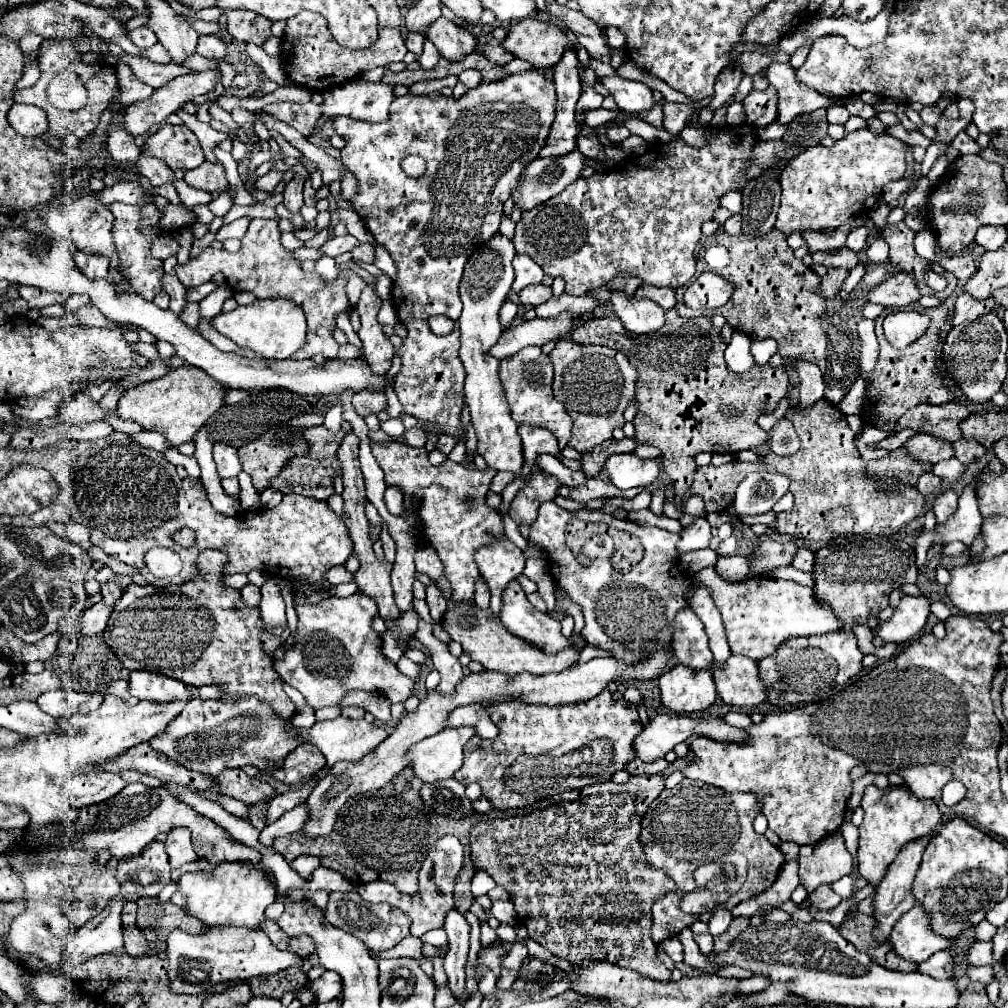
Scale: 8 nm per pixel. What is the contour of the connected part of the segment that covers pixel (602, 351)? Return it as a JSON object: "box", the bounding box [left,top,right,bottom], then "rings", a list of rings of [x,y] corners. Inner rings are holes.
{"box":[549,339,637,453],"rings":[[[561,339],[549,353],[549,359],[555,365],[553,395],[573,419],[573,435],[567,445],[585,453],[609,441],[613,429],[625,425],[623,411],[635,397],[637,369],[629,363],[627,355],[603,345],[577,345]]]}

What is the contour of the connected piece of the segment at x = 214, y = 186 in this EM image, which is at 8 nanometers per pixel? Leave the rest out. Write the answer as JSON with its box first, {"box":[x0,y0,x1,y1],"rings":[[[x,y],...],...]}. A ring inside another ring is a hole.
{"box":[185,161,227,193],"rings":[[[205,161],[205,163],[201,163],[201,167],[185,173],[185,183],[189,183],[195,189],[209,191],[209,193],[223,191],[227,187],[225,167],[221,163]]]}

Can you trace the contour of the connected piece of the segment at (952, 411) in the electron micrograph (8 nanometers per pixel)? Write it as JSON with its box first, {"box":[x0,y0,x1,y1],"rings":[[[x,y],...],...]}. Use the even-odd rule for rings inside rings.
{"box":[891,403,969,441],"rings":[[[945,403],[945,405],[919,405],[907,411],[899,421],[897,427],[893,427],[891,435],[901,429],[913,429],[917,433],[929,433],[937,439],[945,441],[957,441],[961,439],[961,433],[957,429],[959,421],[969,415],[967,405],[961,403]]]}

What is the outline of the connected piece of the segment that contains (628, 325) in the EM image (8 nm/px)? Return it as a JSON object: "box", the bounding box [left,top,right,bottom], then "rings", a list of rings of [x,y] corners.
{"box":[611,293,665,333],"rings":[[[613,293],[611,305],[629,333],[651,333],[661,329],[665,323],[665,311],[649,299],[635,299],[625,297],[623,293]]]}

